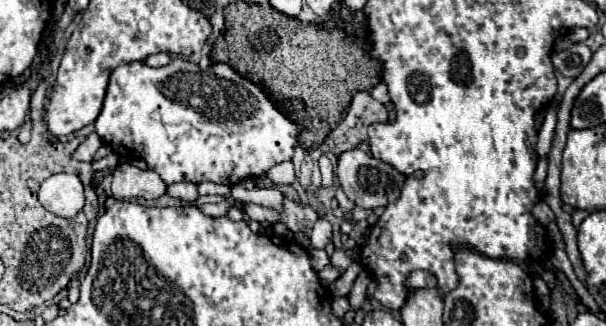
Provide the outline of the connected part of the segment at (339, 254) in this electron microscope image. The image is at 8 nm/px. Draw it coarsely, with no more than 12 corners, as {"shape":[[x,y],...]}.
{"shape":[[344,247],[335,249],[330,261],[341,275],[353,262]]}

